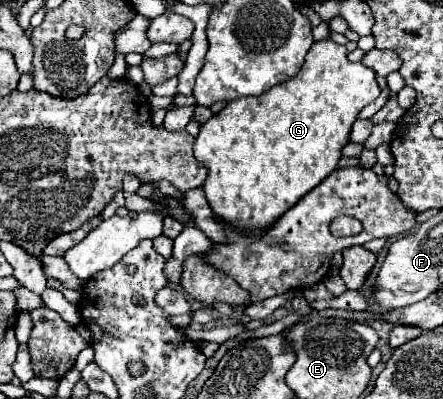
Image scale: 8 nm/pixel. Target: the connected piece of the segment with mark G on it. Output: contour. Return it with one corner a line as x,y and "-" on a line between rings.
321,40
307,52
305,64
297,78
273,86
261,96
229,102
219,114
201,126
193,148
197,164
207,168
207,178
201,188
213,216
245,236
261,238
273,222
279,220
279,216
293,208
309,190
313,190
337,168
341,150
349,144
351,126
357,120
357,114
379,94
381,88
373,70
361,62
349,62
345,46
339,46
333,40

